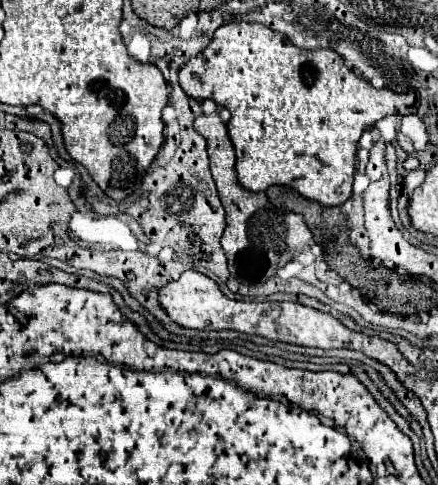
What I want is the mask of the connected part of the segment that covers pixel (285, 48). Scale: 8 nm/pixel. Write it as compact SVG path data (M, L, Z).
M240 22L240 24L222 24L216 32L214 32L214 38L210 42L208 48L204 48L200 54L196 54L194 58L190 58L178 72L178 80L180 80L180 86L182 90L190 96L190 98L196 98L196 100L214 100L216 104L220 106L226 106L230 110L230 120L228 120L228 134L230 134L230 140L236 148L236 172L238 172L238 182L246 188L246 190L252 190L252 192L264 192L266 188L274 186L274 184L282 184L282 186L288 186L288 188L294 188L298 190L302 196L310 198L310 200L316 200L316 202L322 202L324 206L340 206L344 204L350 196L352 196L352 180L354 180L354 168L356 168L356 144L362 136L364 130L368 130L370 126L374 126L378 120L382 120L384 116L390 116L390 114L412 114L416 112L416 94L414 90L408 90L406 94L396 94L388 88L374 88L370 82L366 82L364 78L356 76L354 70L350 70L346 64L344 64L344 58L330 50L330 48L314 48L314 50L302 50L298 46L294 46L284 34L278 34L262 24L248 24L248 22Z

